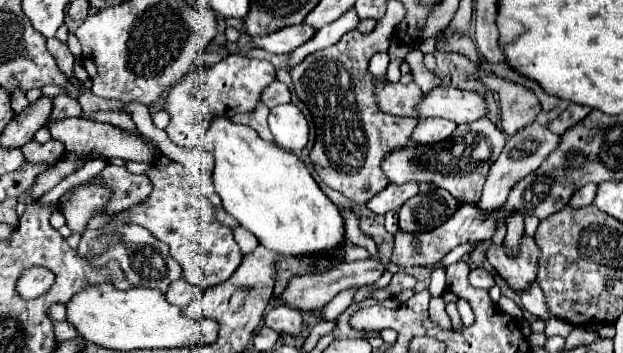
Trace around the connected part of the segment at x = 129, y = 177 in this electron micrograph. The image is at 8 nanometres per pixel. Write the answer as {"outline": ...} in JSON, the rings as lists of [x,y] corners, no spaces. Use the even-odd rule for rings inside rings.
{"outline":[[[107,164],[99,174],[99,182],[103,182],[111,190],[109,202],[101,208],[101,214],[117,214],[133,204],[143,202],[143,196],[151,192],[151,182],[143,174],[131,174],[127,168],[119,168]]]}

